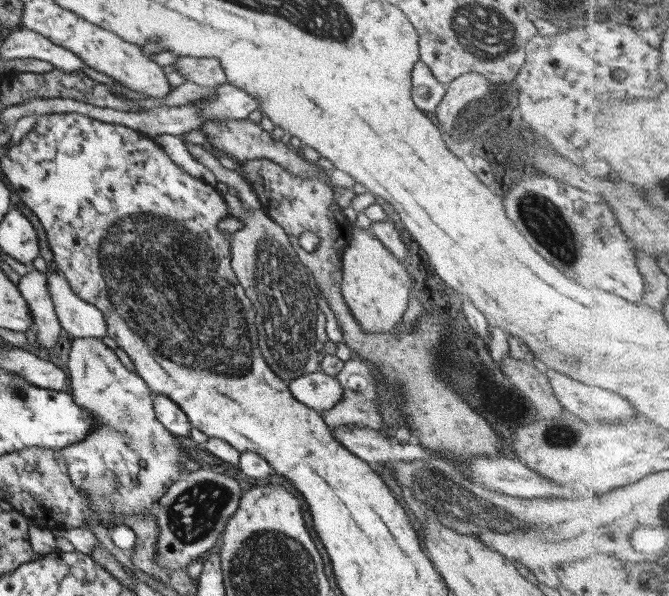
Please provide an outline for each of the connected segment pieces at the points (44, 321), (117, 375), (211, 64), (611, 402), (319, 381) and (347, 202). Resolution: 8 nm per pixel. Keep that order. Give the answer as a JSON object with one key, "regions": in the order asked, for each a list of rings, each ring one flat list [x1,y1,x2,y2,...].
{"regions":[[[29,265,29,271,17,284,20,294,27,302,29,313,33,320,32,337,40,348,52,351,62,330,60,321,55,313,55,306,49,290,48,277]],[[74,338,68,364,72,400,86,409,95,418,95,430,80,442,57,449,64,457,68,476,72,484,89,498,89,508,103,526,113,526,117,514,145,514,153,510,155,502,186,472,181,465,185,458,176,437,154,414,153,396,149,386,135,371,126,369,114,353,100,338]],[[178,57,173,68,185,78,202,86,214,86,227,82,225,72,217,58]],[[548,370,553,393,574,416,586,422,606,420,606,422,624,422,632,418,632,412,638,412,624,396,604,390,600,386,584,386,564,374]],[[321,370,295,378,287,385,298,402,312,408,318,414,330,410,343,398,343,386,338,379,324,374]],[[248,119,244,120,205,120,203,122,203,128,200,129,208,138,209,148,213,153,220,155,226,155,234,159,237,163,250,161,253,159,268,159,276,164,280,164,284,170,288,170,288,174,296,176,296,178,304,179,322,179,326,181,332,188,336,205,340,206,340,209,346,209,351,205,351,201,356,197,353,189,344,189,343,187,334,186,331,182,330,172,326,172,315,164,307,162,303,159,303,156,297,154,296,150,292,152,289,146,285,146,281,140,276,141,273,139,272,134,265,132,260,124,256,124]]]}

